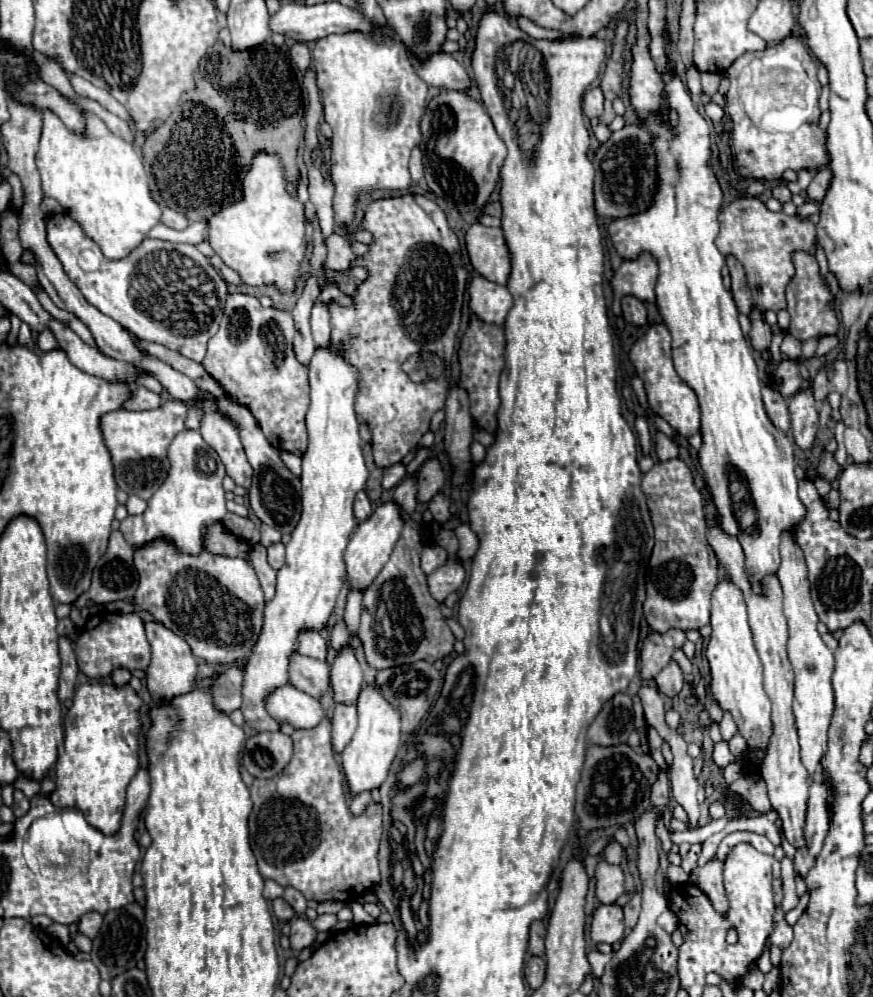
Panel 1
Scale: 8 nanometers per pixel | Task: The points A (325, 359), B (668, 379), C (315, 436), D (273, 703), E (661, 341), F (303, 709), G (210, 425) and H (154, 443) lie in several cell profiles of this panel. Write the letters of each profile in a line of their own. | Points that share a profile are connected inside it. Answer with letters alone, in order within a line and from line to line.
A C
B E
D F
G
H

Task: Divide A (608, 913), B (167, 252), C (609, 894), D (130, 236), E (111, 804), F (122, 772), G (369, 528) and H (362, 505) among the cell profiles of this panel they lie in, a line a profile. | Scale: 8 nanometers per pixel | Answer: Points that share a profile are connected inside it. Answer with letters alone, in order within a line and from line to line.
A
B
C
D
E F
G
H

